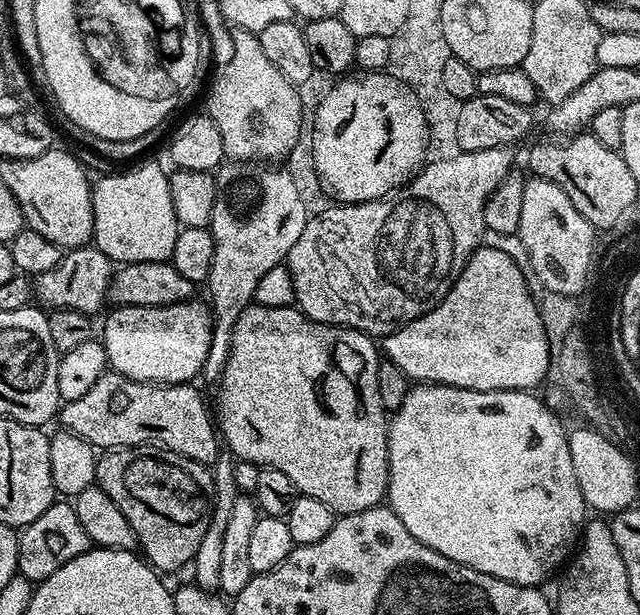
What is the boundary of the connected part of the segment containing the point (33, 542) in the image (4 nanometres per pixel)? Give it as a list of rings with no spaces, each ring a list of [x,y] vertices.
[[[55,499],[40,519],[28,523],[18,533],[18,573],[35,583],[47,581],[64,563],[72,563],[72,559],[84,555],[90,548],[90,536],[80,524],[80,515],[76,515],[73,504],[66,499]]]

